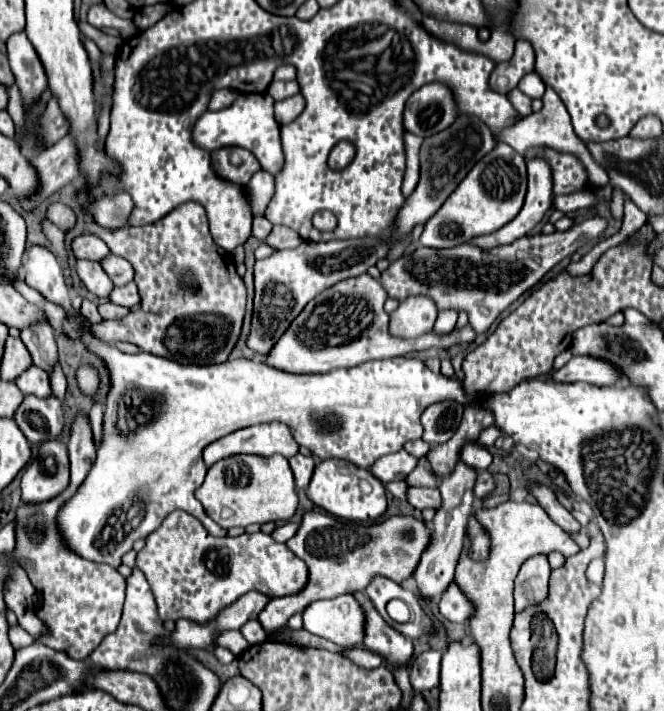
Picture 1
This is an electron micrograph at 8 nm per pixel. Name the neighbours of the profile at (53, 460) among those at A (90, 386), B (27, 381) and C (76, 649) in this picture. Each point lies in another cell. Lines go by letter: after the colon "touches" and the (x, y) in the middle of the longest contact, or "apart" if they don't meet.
A: apart
B: apart
C: touches (63, 491)

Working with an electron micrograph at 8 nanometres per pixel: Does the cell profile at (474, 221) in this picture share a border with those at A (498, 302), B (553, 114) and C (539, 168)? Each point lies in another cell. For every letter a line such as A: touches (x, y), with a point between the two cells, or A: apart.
A: touches (442, 248)
B: touches (512, 147)
C: touches (516, 214)

